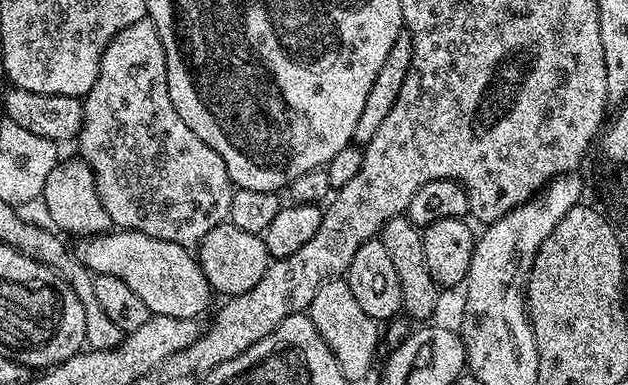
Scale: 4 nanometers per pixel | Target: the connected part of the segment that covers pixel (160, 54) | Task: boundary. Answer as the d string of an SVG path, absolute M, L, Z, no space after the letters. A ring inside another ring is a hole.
M145 17L141 21L133 21L133 25L121 29L115 34L113 41L109 41L109 45L101 57L97 81L93 85L93 89L89 89L89 93L82 96L82 100L83 124L77 136L78 154L89 165L95 178L95 188L101 197L101 205L105 205L105 213L109 213L112 224L116 228L145 233L149 237L157 237L161 241L173 241L182 247L195 249L205 237L205 233L209 233L209 229L217 229L217 225L228 222L229 205L233 202L233 193L237 188L231 182L229 173L225 169L225 161L221 161L221 157L217 157L217 153L213 153L213 149L209 149L209 145L205 145L205 141L197 138L193 129L189 129L189 125L185 125L185 121L181 121L181 117L177 117L177 109L173 109L173 101L169 101L165 49L161 45L161 37L157 37L157 29L151 19Z

